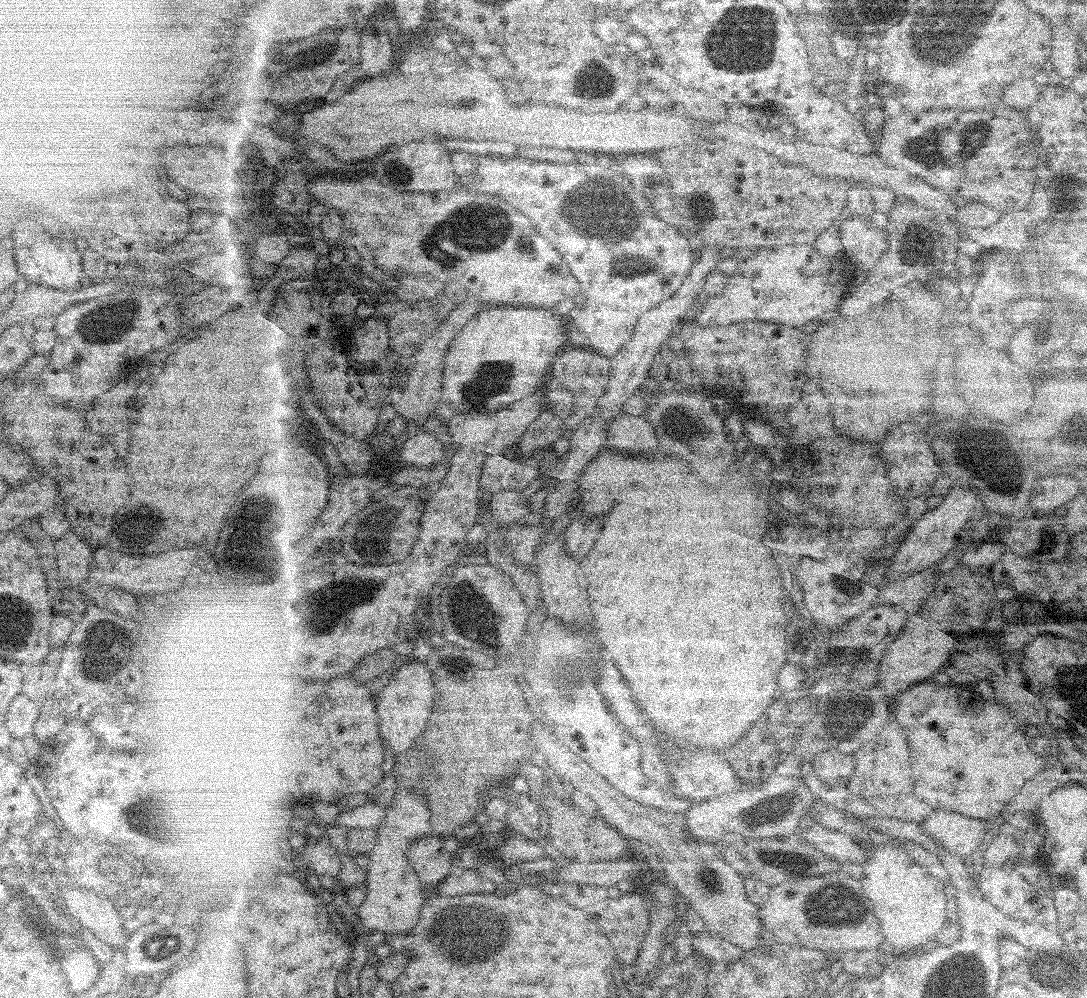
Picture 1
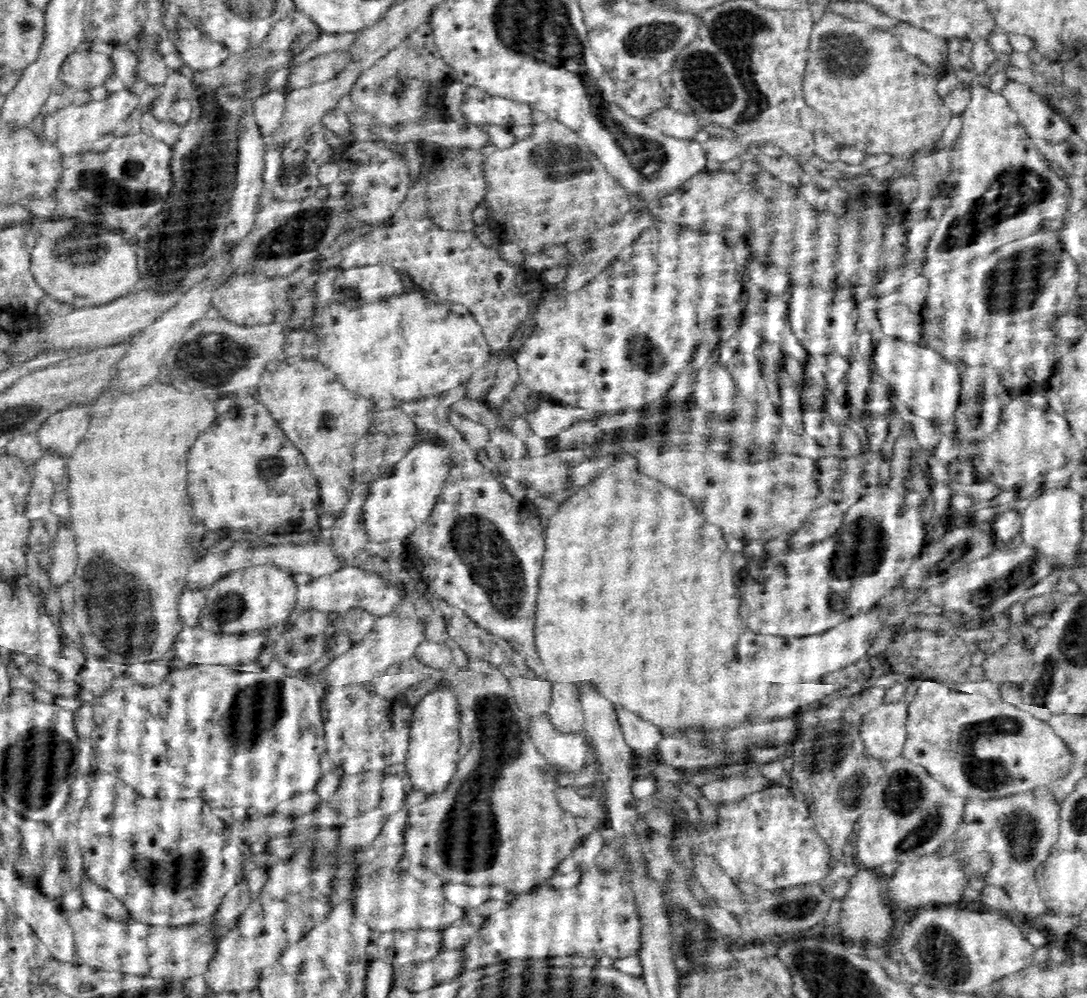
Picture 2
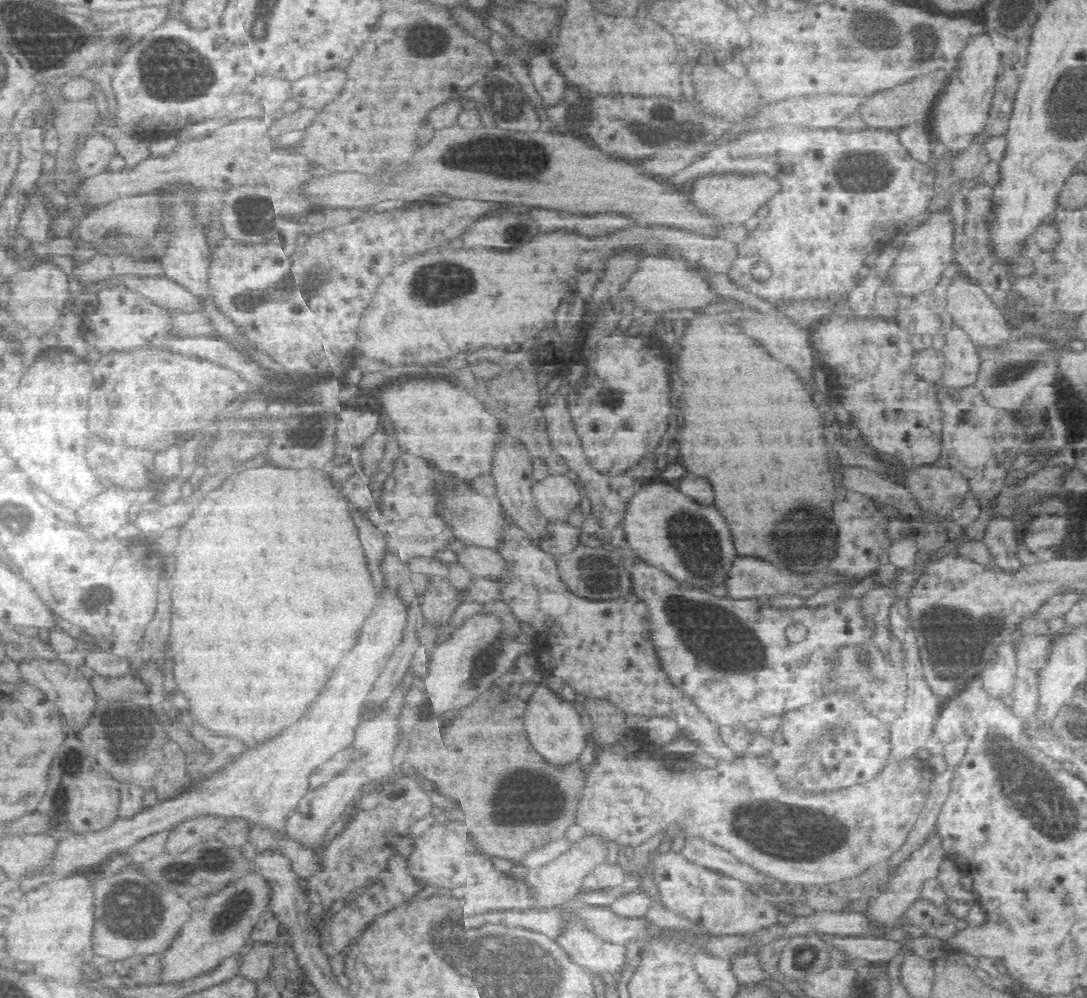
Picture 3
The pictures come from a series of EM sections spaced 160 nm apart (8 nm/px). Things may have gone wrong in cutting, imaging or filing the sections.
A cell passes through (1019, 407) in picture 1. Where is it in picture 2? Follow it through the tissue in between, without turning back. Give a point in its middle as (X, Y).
(926, 383)

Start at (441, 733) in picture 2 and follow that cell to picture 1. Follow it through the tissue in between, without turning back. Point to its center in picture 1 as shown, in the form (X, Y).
(405, 707)

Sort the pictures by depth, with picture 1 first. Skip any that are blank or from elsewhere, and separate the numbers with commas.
1, 3, 2

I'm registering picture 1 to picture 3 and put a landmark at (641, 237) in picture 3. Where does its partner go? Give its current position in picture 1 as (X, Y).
(282, 182)

